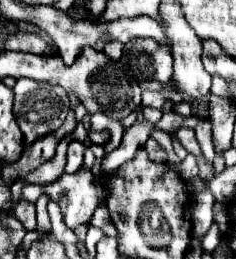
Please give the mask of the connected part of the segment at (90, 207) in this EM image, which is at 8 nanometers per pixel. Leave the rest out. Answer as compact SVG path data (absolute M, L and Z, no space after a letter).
M82 169L76 175L68 175L64 173L60 177L60 181L52 183L52 185L41 186L37 184L29 184L22 190L22 196L29 202L35 203L37 198L45 192L60 205L64 221L70 229L76 229L82 223L88 223L92 219L92 213L96 211L96 207L106 203L106 187L102 187L102 179L106 179L106 175L114 175L114 171L100 171L98 175L92 173L90 169Z

